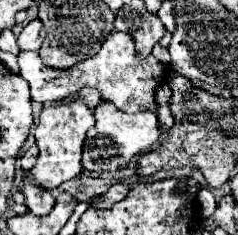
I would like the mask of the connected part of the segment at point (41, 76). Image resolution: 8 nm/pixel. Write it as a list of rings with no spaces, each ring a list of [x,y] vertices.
[[[112,32],[108,40],[102,44],[100,52],[92,58],[86,58],[84,62],[78,62],[68,70],[56,70],[50,66],[44,66],[38,52],[20,52],[18,54],[18,66],[20,76],[30,84],[32,100],[34,102],[60,102],[68,98],[70,94],[78,92],[84,86],[90,86],[102,94],[104,100],[114,102],[118,110],[126,114],[136,114],[144,110],[152,110],[158,114],[158,106],[154,102],[154,90],[164,82],[166,66],[160,64],[154,56],[148,56],[140,60],[134,52],[134,40],[126,32]]]

